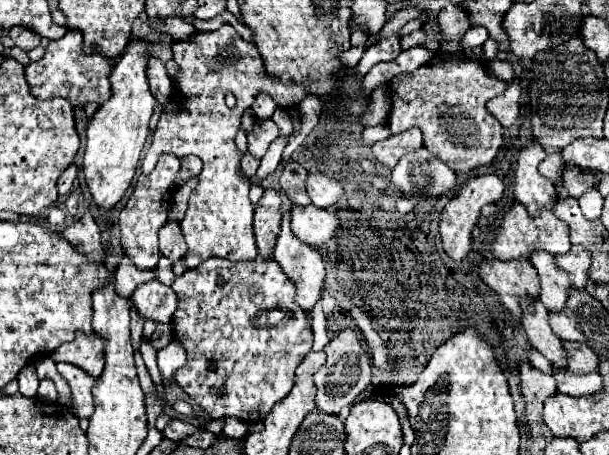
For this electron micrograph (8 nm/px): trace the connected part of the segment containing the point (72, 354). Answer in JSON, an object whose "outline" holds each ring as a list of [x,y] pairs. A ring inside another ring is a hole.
{"outline":[[[75,335],[71,343],[63,343],[55,353],[51,353],[53,361],[65,361],[77,365],[91,377],[99,377],[103,371],[103,341],[93,335]]]}

